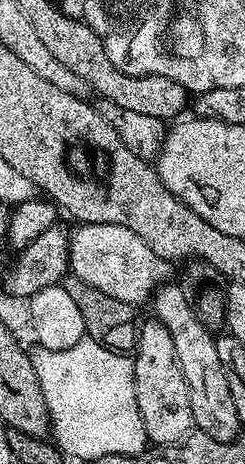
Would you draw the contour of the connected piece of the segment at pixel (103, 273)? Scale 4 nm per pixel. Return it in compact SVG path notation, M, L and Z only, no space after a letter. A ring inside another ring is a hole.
M105 223L79 224L69 234L69 270L71 274L86 285L98 289L110 297L118 297L118 301L126 301L133 305L147 304L153 298L156 288L163 287L169 282L173 264L156 253L132 229L122 225L106 225Z

